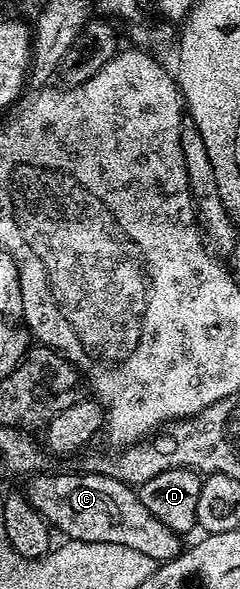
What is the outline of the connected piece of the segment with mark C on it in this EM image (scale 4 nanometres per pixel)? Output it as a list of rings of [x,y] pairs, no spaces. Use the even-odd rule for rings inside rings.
[[[53,473],[30,475],[26,479],[27,486],[23,488],[23,492],[28,503],[55,530],[57,528],[65,534],[66,539],[127,546],[148,555],[157,564],[167,563],[179,556],[183,549],[182,537],[149,513],[132,485],[113,479],[112,476],[95,473]]]

